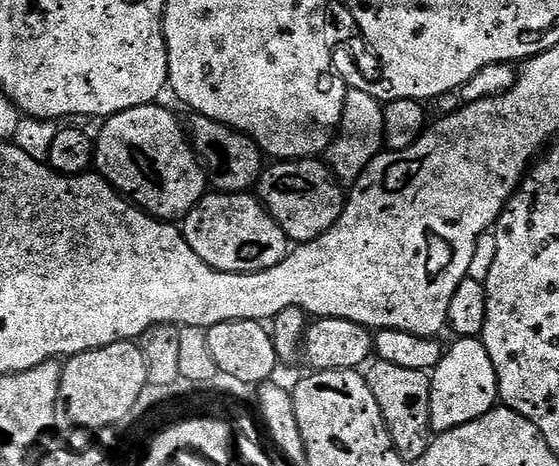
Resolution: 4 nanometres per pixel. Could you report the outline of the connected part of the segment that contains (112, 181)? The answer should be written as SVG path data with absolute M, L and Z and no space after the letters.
M159 105L129 108L106 119L94 139L93 166L99 177L147 214L182 220L208 193L209 183L184 127L179 127L173 111Z

